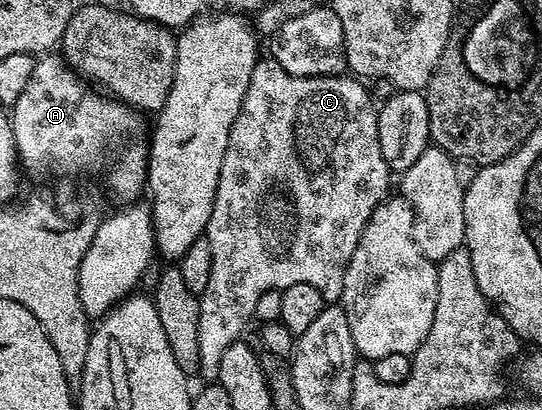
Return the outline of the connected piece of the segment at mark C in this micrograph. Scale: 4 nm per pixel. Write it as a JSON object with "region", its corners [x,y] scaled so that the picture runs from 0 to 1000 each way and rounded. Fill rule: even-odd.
{"region":[[[504,141],[478,144],[465,171],[465,200],[450,229],[450,249],[443,259],[443,278],[421,327],[421,366],[413,366],[413,395],[406,405],[406,444],[399,454],[399,483],[391,502],[391,532],[384,541],[376,583],[391,600],[391,678],[384,678],[384,707],[369,715],[369,883],[365,907],[375,929],[400,929],[406,902],[406,873],[413,873],[413,854],[437,829],[448,827],[452,805],[469,780],[472,737],[480,717],[494,707],[518,707],[531,698],[566,693],[590,707],[596,734],[624,737],[635,707],[635,668],[649,620],[668,578],[672,551],[683,539],[694,502],[714,485],[721,466],[723,422],[708,395],[708,376],[701,376],[701,337],[697,334],[697,263],[692,237],[681,212],[673,215],[666,193],[646,180],[627,185],[541,185],[517,161]]]}

